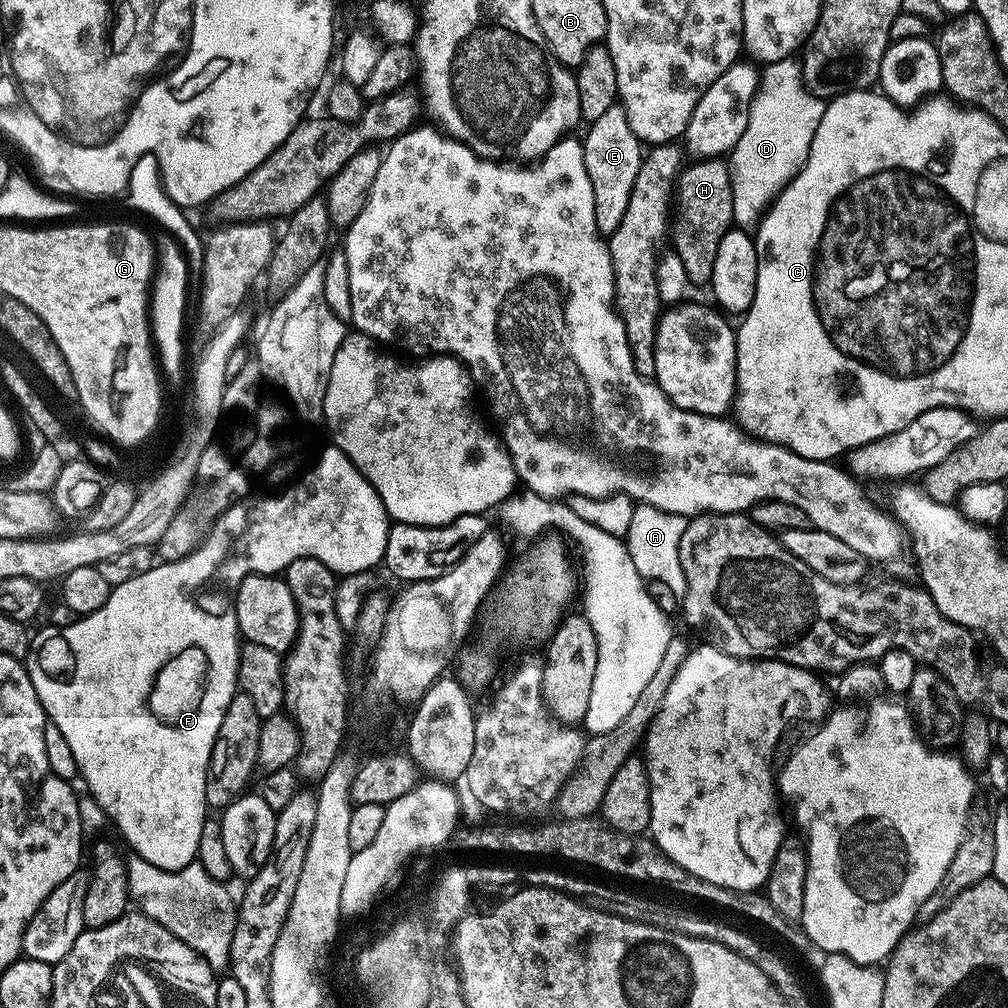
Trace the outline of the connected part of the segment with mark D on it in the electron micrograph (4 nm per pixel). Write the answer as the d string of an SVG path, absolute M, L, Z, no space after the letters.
M799 59L779 60L763 69L746 131L730 153L735 227L755 229L772 201L804 169L814 134L822 122L824 106L825 101L804 87Z

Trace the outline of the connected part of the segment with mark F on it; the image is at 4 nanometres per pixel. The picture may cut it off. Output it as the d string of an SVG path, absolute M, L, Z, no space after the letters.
M327 447L317 454L316 461L309 468L302 469L293 480L286 481L280 492L272 492L269 496L252 496L241 504L232 502L226 511L217 517L200 545L180 561L157 563L150 570L146 570L146 574L138 574L138 578L130 578L130 582L115 585L102 610L94 610L94 614L79 617L73 625L66 625L65 628L44 626L40 633L37 631L33 635L32 648L26 657L26 667L30 682L34 682L38 702L42 702L44 707L45 717L54 726L58 726L58 730L62 730L62 738L66 738L66 743L70 745L70 754L74 754L79 779L88 783L87 791L96 799L105 817L111 823L112 820L116 823L117 830L124 835L125 842L132 847L131 851L135 855L141 856L162 871L182 871L187 864L196 860L198 838L202 838L202 826L210 816L206 802L208 763L212 757L214 742L218 738L218 730L222 726L222 718L226 714L226 706L230 706L238 691L242 637L236 617L236 588L247 576L274 576L283 573L290 566L290 562L303 556L326 562L326 566L330 566L330 570L340 576L367 572L383 561L390 517L384 509L382 498L378 498L368 479L357 470L354 462L350 462L350 458L346 458L346 454L342 454L340 448Z

